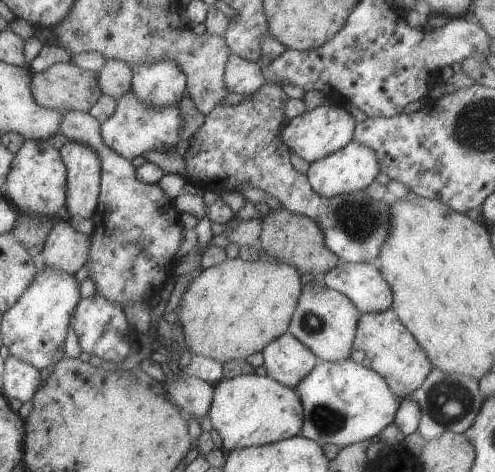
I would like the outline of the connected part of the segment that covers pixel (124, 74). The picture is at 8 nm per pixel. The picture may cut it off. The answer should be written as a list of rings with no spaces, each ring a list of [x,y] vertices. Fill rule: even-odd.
[[[107,59],[104,68],[98,71],[98,82],[101,90],[118,100],[131,90],[133,70],[129,64],[116,59]]]

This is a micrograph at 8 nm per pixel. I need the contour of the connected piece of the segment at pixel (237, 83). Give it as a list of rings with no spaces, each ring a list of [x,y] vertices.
[[[231,54],[225,66],[224,84],[229,92],[252,94],[266,82],[263,75],[263,62],[244,60]]]

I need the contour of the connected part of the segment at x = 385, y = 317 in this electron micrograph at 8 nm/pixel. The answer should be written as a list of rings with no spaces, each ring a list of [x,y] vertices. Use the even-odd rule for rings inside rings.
[[[394,308],[379,313],[361,313],[351,350],[351,359],[382,376],[390,390],[400,400],[412,394],[433,369],[428,355],[399,319]]]

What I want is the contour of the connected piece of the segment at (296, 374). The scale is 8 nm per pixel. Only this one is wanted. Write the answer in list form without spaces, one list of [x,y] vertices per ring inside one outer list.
[[[288,331],[267,344],[261,353],[267,376],[293,389],[322,362]]]

